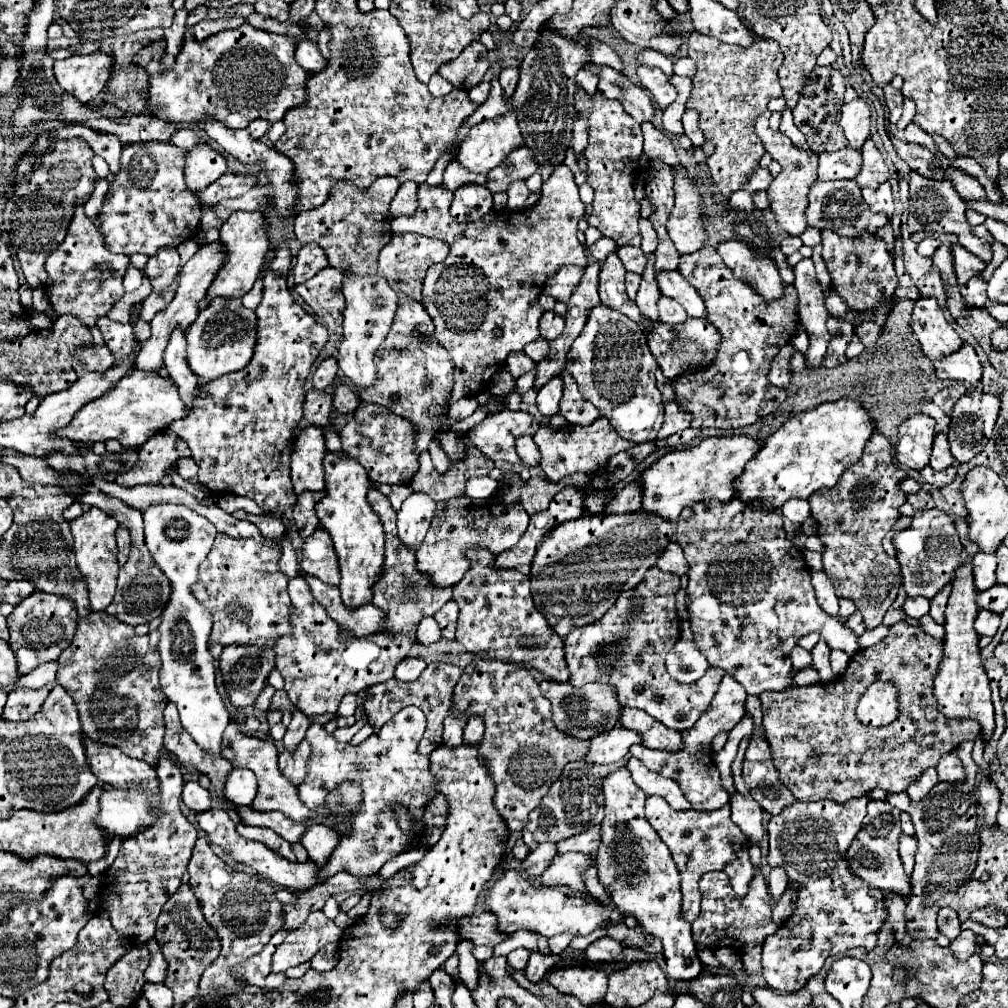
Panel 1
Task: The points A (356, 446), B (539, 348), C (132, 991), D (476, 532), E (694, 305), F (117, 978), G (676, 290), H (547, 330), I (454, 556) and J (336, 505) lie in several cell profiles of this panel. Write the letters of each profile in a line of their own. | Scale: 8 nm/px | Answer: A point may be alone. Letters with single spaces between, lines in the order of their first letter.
A
B
C F
D I
E G
H
J

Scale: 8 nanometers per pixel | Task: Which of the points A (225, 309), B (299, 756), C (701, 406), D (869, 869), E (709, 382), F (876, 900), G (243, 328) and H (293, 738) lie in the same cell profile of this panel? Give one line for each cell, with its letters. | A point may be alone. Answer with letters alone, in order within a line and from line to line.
A G
B
C E
D
F
H

